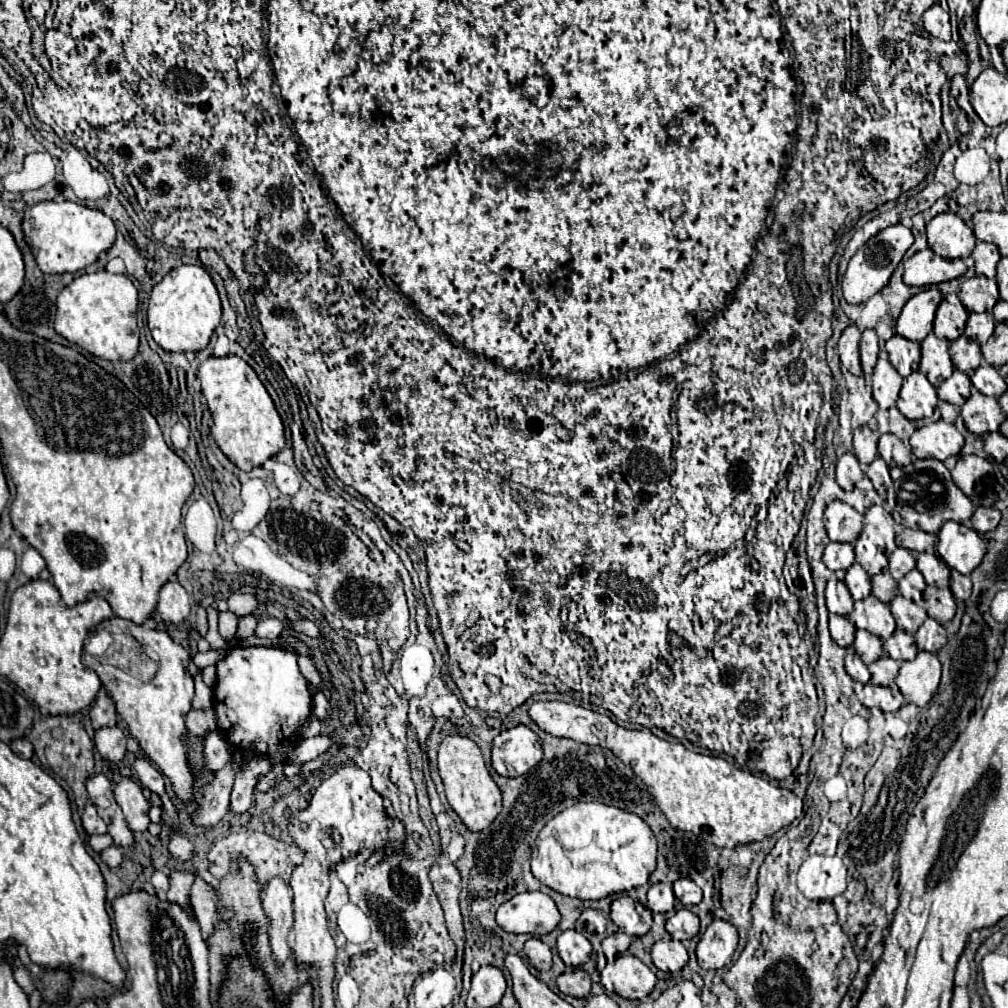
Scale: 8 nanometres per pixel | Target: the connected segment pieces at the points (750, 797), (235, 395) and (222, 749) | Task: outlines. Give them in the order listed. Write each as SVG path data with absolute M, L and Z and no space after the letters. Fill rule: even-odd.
M560 700L532 702L528 714L552 736L612 750L644 780L654 802L674 828L694 832L718 848L760 842L782 826L792 824L796 818L796 796L790 790L782 790L768 780L752 776L748 770L736 768L722 758L690 752L680 742L662 740L650 730L628 730L604 714Z
M210 356L200 364L198 378L202 382L202 394L214 420L210 432L232 464L236 464L244 472L250 472L252 468L262 466L268 458L284 450L286 440L282 418L264 384L242 358Z
M212 732L204 740L204 770L216 772L222 770L230 762L232 754L228 754L228 744L220 738L218 732Z

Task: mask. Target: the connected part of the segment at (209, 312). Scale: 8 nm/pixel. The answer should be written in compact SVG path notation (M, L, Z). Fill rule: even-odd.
M184 264L170 270L152 290L148 304L148 328L166 352L200 352L208 346L222 318L218 290L202 266Z

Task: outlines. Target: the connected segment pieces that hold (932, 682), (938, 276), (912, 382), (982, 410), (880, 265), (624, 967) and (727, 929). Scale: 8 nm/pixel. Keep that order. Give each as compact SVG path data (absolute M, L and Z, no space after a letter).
M918 652L918 656L910 662L902 662L900 672L896 676L896 684L904 698L914 704L918 700L920 706L930 702L938 688L940 680L940 660L936 654Z
M930 248L916 252L904 262L904 284L906 286L930 286L954 280L966 272L962 260L948 260L934 254Z
M912 372L902 384L896 406L908 420L920 420L932 416L936 402L936 388L922 372Z
M976 388L972 390L972 396L968 398L968 402L962 406L960 416L966 424L966 428L978 436L996 432L1006 418L1006 416L1002 416L1002 408L1000 408L998 400L978 392Z
M902 224L888 226L888 228L880 230L876 236L872 236L854 254L854 258L850 260L848 270L844 274L842 292L844 292L846 302L850 302L850 304L864 304L868 298L872 298L876 292L880 292L888 284L894 268L898 266L898 262L902 260L902 256L906 254L906 250L912 246L912 242L914 242L914 236L912 236L910 228L906 228Z
M618 956L613 963L607 959L605 968L600 971L600 982L607 992L628 1000L642 1000L654 990L656 976L636 956Z
M712 920L696 948L698 964L706 970L720 970L732 962L736 946L738 946L736 928L726 920Z

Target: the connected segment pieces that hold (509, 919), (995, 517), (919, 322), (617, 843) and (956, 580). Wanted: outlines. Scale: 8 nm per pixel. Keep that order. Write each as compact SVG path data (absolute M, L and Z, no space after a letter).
M522 892L496 910L496 924L504 932L542 936L560 922L554 900L544 892Z
M976 508L974 516L970 518L970 524L978 534L986 534L994 530L998 522L1000 522L1000 512L996 508Z
M928 288L912 296L896 320L896 332L908 340L924 340L932 332L934 312L940 300L942 294L938 288Z
M580 802L576 806L570 806L566 808L564 812L556 814L544 828L542 832L538 834L536 838L536 844L534 844L534 850L532 850L532 874L542 882L546 884L548 888L564 894L564 896L570 896L570 898L580 898L580 900L600 900L600 898L606 898L610 894L616 894L616 892L624 892L624 890L630 890L630 888L636 888L636 886L642 886L648 882L648 876L652 874L652 870L656 868L656 838L652 834L652 830L648 828L648 824L638 818L636 814L630 814L630 812L624 812L620 808L614 808L614 806L606 806L602 802Z
M952 570L952 578L950 578L950 590L958 600L968 600L970 592L972 592L972 582L968 576Z

